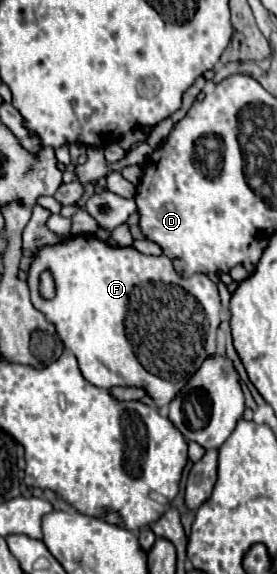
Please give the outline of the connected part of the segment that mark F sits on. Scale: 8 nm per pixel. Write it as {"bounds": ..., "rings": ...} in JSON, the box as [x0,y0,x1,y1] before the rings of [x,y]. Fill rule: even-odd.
{"bounds":[28,235,220,407],"rings":[[[72,235],[60,243],[44,245],[32,257],[28,287],[32,293],[32,305],[56,327],[64,347],[76,355],[84,379],[96,387],[144,387],[154,399],[156,407],[162,407],[176,397],[202,361],[216,353],[216,329],[220,325],[220,295],[216,283],[204,273],[190,277],[178,275],[174,261],[166,255],[152,257],[136,251],[134,247],[114,247],[100,241],[96,235]],[[44,269],[50,269],[56,281],[56,297],[50,301],[42,299],[38,291],[38,279]],[[136,347],[142,349],[144,359],[148,361],[142,363],[138,359]]]}

